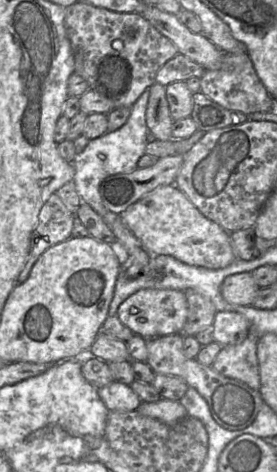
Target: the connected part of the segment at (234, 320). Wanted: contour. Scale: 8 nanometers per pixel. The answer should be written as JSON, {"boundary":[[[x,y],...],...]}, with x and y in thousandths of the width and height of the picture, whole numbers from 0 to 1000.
{"boundary":[[[848,659],[780,661],[765,691],[769,720],[801,735],[866,729],[899,708],[895,680]]]}

